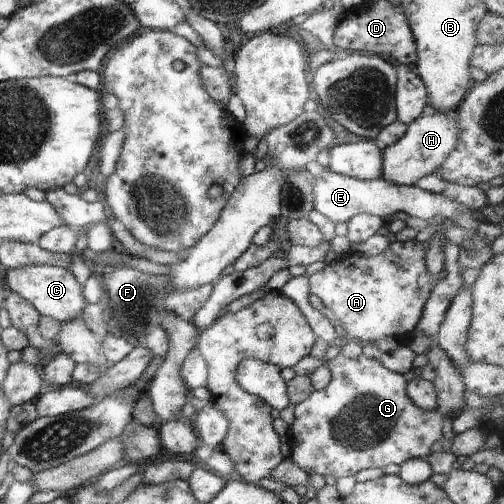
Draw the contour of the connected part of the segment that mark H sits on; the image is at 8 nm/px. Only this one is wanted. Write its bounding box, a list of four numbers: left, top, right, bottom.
[382,111,460,186]

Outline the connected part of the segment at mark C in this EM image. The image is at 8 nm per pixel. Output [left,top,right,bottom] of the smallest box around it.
[2,264,89,328]

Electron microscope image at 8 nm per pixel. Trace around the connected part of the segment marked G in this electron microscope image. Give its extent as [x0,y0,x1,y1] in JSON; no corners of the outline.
[286,353,443,479]

